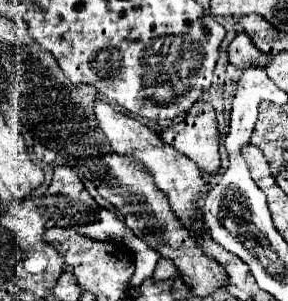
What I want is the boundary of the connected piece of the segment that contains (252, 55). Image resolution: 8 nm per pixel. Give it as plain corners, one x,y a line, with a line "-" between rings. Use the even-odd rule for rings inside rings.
238,33
234,37
234,41
228,47
228,57
230,57
230,63
234,63
238,69
250,67
252,63
256,63
262,69
268,65
268,57
264,53
256,51
254,43
248,39
246,33

